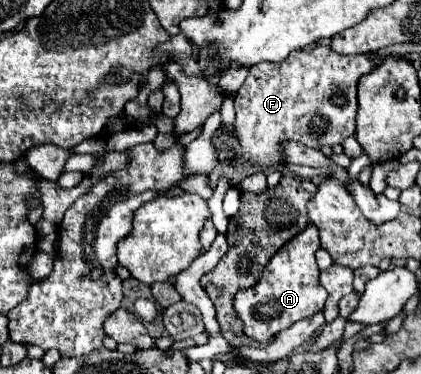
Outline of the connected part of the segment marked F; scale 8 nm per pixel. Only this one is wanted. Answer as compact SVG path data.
M318 45L312 51L296 49L286 59L278 63L262 61L254 65L244 81L244 85L238 89L234 97L236 107L236 133L238 139L228 135L226 129L220 129L214 137L214 145L218 145L218 137L226 137L226 141L234 141L234 149L238 149L238 161L248 161L252 165L262 167L280 167L284 163L282 149L278 149L278 141L286 137L286 141L302 141L304 145L310 145L314 149L320 149L322 145L338 145L346 137L354 135L356 131L356 85L358 79L366 73L370 73L378 63L370 59L368 55L340 55L332 51L330 45Z

